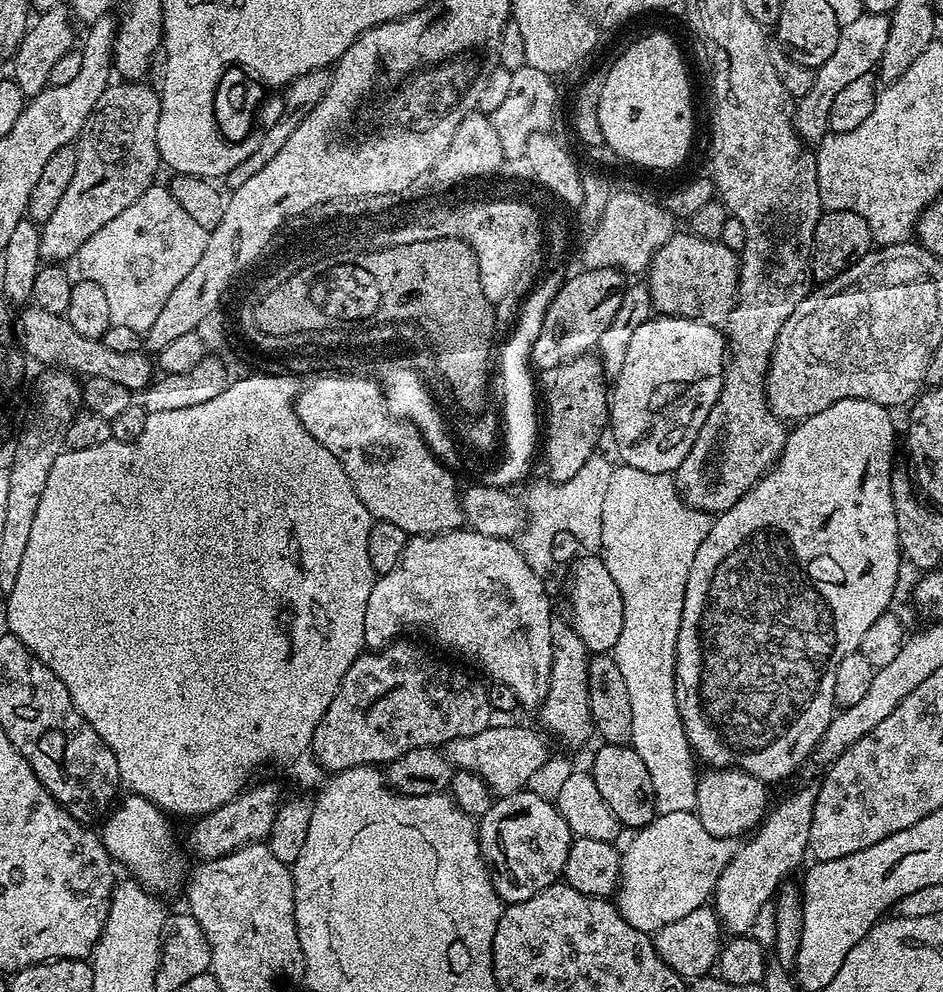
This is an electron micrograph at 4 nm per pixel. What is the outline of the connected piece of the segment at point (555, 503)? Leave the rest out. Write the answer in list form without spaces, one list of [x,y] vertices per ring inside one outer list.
[[[596,455],[566,482],[554,483],[546,478],[534,483],[524,494],[526,511],[525,527],[518,538],[518,547],[526,558],[530,570],[541,579],[547,579],[556,565],[552,558],[555,533],[569,531],[576,535],[581,549],[588,554],[599,553],[602,536],[602,507],[612,477],[613,463],[606,462],[603,455]]]

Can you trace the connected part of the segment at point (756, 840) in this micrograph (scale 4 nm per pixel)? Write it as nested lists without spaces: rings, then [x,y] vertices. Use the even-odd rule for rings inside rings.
[[[804,788],[793,796],[788,796],[780,805],[767,813],[766,819],[755,829],[732,856],[731,862],[722,870],[716,883],[714,907],[716,917],[732,934],[748,934],[759,910],[770,903],[780,885],[809,855],[810,822],[814,818],[816,788]]]

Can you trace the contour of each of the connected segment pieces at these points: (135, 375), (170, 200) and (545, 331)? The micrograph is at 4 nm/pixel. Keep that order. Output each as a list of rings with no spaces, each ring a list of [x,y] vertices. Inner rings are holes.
[[[35,306],[23,309],[20,321],[16,324],[16,332],[20,335],[19,347],[25,357],[37,360],[40,366],[51,366],[53,369],[63,369],[80,378],[93,376],[107,378],[126,386],[134,394],[140,394],[154,380],[154,364],[147,360],[149,357],[143,351],[134,354],[117,354],[109,350],[103,340],[86,338],[70,326],[67,315],[50,314],[50,310],[42,310]],[[24,347],[24,348],[23,348]],[[145,356],[145,357],[144,357]]]
[[[157,182],[150,185],[138,202],[126,206],[118,218],[106,222],[102,230],[86,238],[74,257],[74,264],[80,267],[79,275],[96,283],[105,292],[112,324],[138,330],[141,334],[154,324],[162,306],[166,306],[166,298],[174,294],[178,282],[182,282],[182,278],[194,270],[198,258],[202,258],[202,250],[206,250],[209,234],[205,228],[198,226],[198,222],[194,222],[194,218],[190,218],[190,214],[186,214],[186,210],[182,210],[182,206],[178,206],[171,187],[164,185],[163,188],[162,184]]]
[[[619,268],[581,271],[577,276],[569,275],[564,281],[546,310],[538,336],[533,339],[531,367],[541,373],[591,353],[599,345],[602,330],[610,326],[614,314],[618,312],[617,294],[623,293],[626,287],[625,273]]]

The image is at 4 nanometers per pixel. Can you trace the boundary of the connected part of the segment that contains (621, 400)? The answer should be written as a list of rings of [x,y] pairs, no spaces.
[[[656,314],[646,322],[642,322],[642,326],[638,326],[638,330],[634,330],[634,334],[630,337],[630,347],[626,349],[626,362],[622,362],[622,370],[615,373],[614,376],[616,388],[614,384],[610,392],[610,436],[612,432],[612,440],[616,443],[616,452],[620,455],[619,463],[621,465],[646,470],[650,474],[675,473],[682,458],[686,458],[686,454],[690,454],[690,446],[694,446],[694,438],[698,438],[698,430],[702,430],[702,422],[706,422],[706,414],[710,414],[714,402],[718,400],[718,394],[724,381],[724,365],[727,355],[728,346],[723,331],[717,325],[708,324],[706,321]]]

